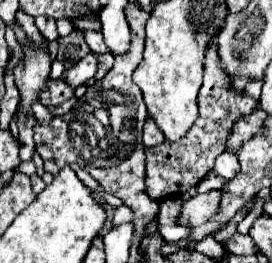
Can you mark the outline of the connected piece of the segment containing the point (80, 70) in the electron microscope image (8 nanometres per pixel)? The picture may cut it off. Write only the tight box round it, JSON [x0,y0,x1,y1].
[66,52,98,88]

